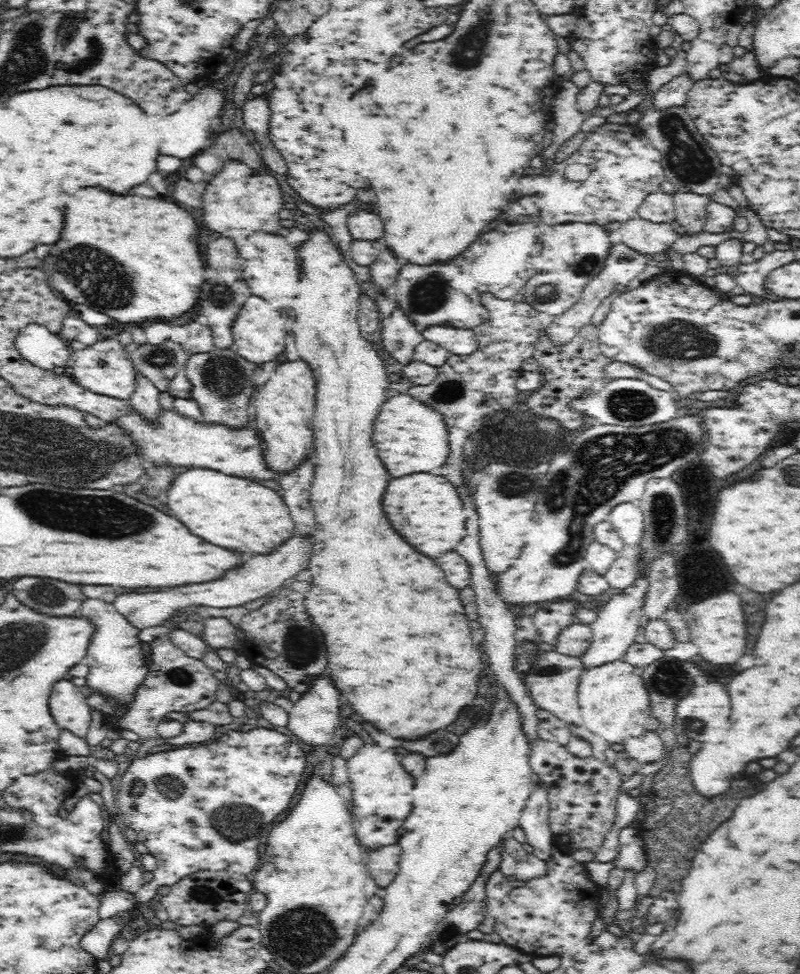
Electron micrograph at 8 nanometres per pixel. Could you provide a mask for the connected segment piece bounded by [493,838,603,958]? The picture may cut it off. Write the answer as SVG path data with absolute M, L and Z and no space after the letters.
M563 839L553 841L550 860L545 861L543 873L523 880L522 886L512 887L502 898L501 912L494 918L494 933L502 938L502 943L532 957L575 954L576 944L590 934L592 920L596 920L600 911L598 898L602 888L589 876L585 864L572 858L570 846L564 844Z

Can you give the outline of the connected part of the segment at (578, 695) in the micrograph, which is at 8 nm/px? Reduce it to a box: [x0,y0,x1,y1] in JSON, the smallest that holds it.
[574,659,649,744]

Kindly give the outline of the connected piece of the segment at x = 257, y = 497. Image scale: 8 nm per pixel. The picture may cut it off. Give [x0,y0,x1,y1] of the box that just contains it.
[165,467,295,552]

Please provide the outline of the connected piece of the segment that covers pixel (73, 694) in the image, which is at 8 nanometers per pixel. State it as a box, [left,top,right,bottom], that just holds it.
[46,678,97,737]

